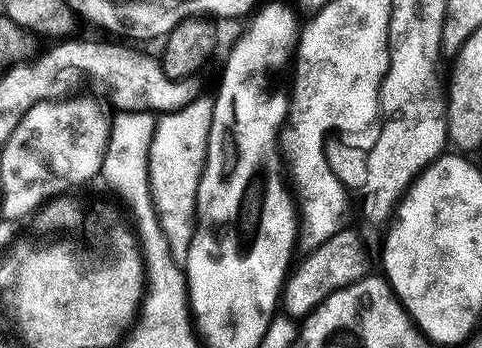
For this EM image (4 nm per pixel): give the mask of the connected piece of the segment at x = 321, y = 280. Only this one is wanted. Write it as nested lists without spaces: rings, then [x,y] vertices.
[[[340,228],[339,232],[325,239],[325,243],[310,250],[306,254],[308,257],[290,270],[281,294],[281,309],[286,316],[292,319],[308,317],[320,303],[329,299],[329,295],[333,295],[336,289],[344,289],[364,276],[363,257],[359,254],[359,239],[353,230],[347,228]]]

